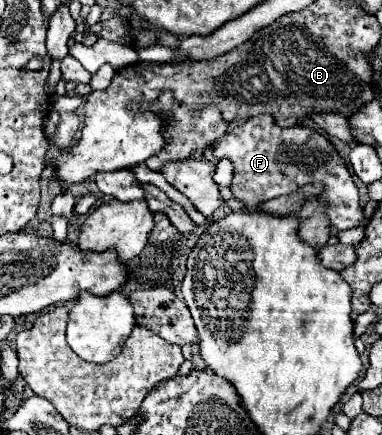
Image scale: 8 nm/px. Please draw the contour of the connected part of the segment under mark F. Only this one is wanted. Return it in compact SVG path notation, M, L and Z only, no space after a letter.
M260 115L240 125L232 125L228 133L216 141L216 145L212 145L212 149L218 159L226 157L232 161L232 191L236 199L248 205L248 209L256 209L258 203L280 195L292 195L306 183L318 181L324 185L324 191L318 195L318 199L324 201L330 223L340 231L360 225L362 207L358 205L358 189L352 181L352 175L334 145L312 127L302 125L282 129L270 115Z

